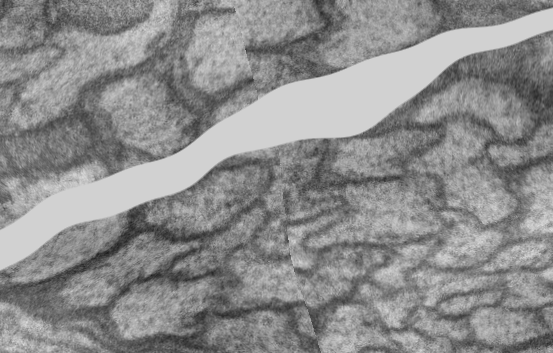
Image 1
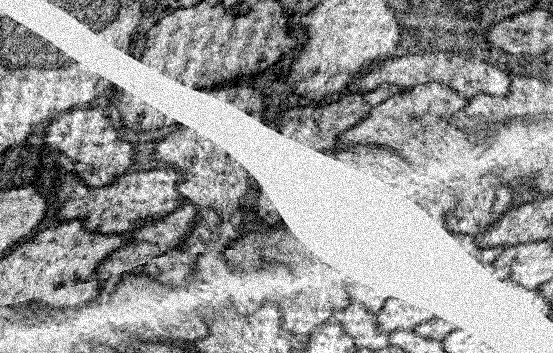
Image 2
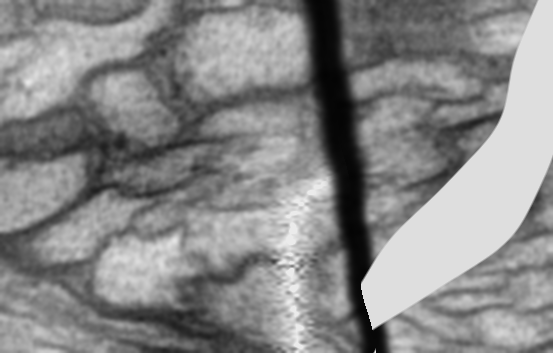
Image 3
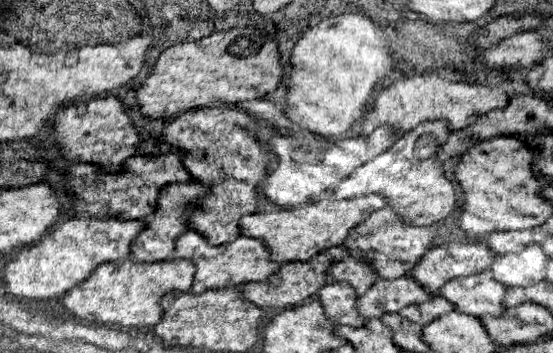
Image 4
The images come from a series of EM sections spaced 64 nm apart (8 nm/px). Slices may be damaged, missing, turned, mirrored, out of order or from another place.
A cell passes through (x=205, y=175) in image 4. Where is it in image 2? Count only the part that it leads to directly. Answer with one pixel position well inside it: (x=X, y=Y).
(x=215, y=164)

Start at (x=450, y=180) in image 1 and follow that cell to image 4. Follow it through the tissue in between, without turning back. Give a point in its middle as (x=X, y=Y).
(x=417, y=187)

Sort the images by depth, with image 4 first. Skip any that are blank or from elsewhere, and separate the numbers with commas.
4, 2, 3, 1

